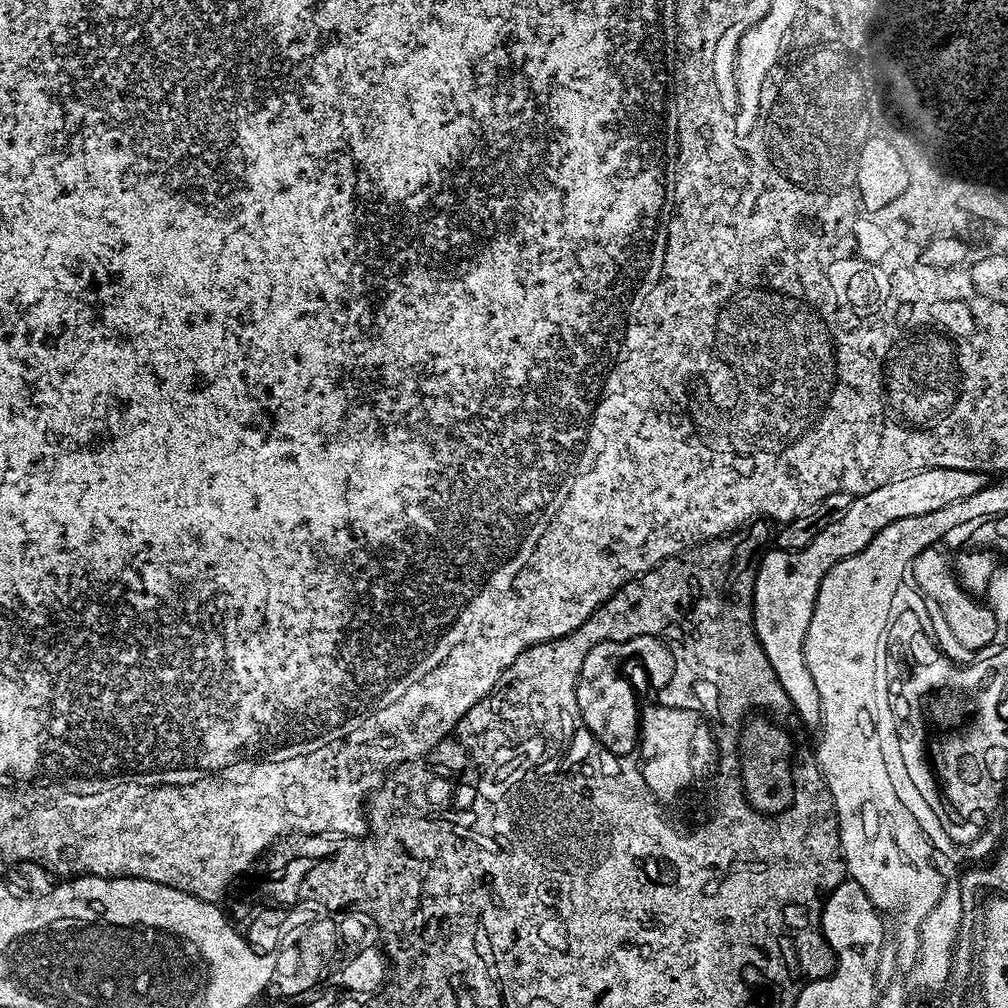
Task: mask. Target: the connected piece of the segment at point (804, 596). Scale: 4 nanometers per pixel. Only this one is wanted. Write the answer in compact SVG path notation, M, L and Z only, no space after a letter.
M924 468L920 472L910 472L886 486L878 486L878 490L855 497L850 510L846 510L838 522L826 526L826 530L822 530L822 534L818 534L818 538L806 547L787 554L768 550L759 557L751 602L756 619L756 638L764 647L764 658L770 662L773 676L782 682L782 690L786 690L786 698L801 724L819 725L824 709L822 700L818 698L818 686L814 686L814 680L810 678L804 657L806 630L814 614L822 578L826 578L835 564L858 554L877 534L886 530L886 526L898 522L898 518L914 518L918 514L930 514L930 510L942 510L942 506L950 506L970 498L970 494L978 494L978 490L988 487L989 483L985 473L974 470Z

